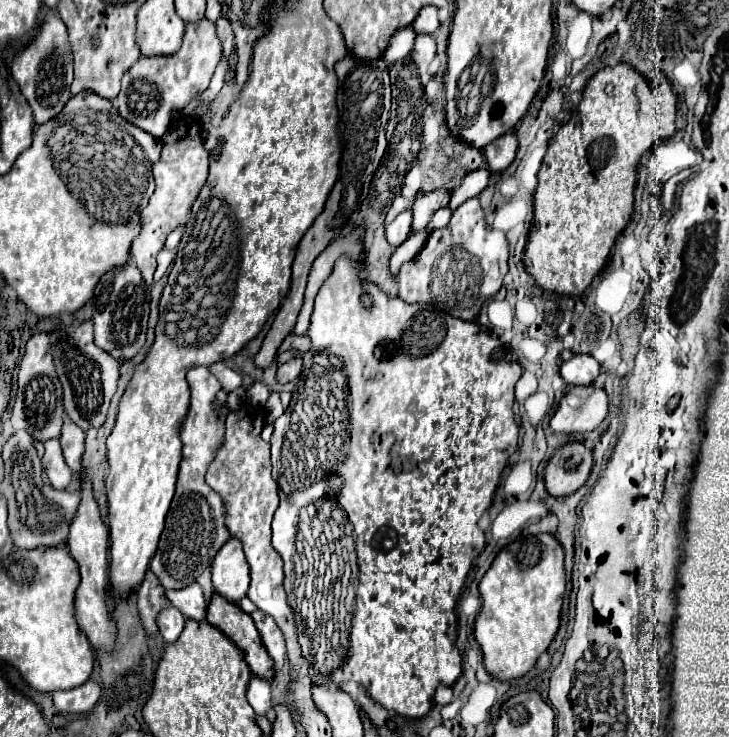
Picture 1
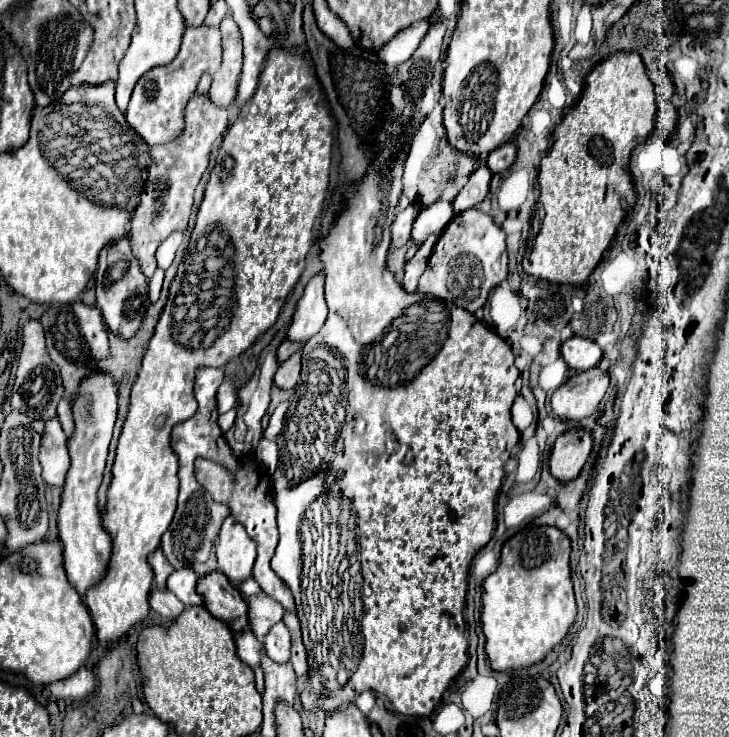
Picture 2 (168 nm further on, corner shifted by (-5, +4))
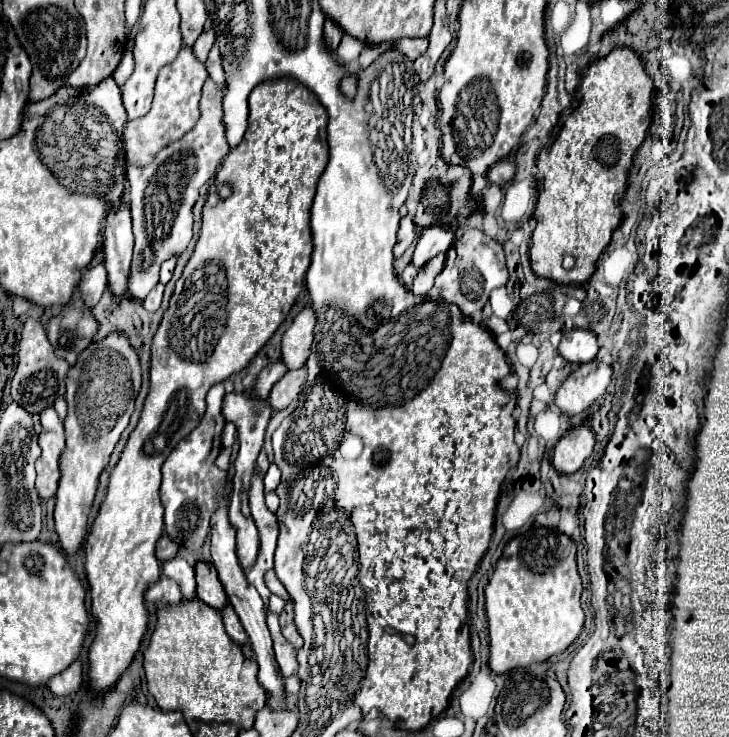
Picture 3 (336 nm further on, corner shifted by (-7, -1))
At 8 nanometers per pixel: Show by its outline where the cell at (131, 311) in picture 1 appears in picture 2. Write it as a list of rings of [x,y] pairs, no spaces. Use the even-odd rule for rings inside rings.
[[[128,235],[114,241],[112,245],[106,245],[100,251],[98,269],[96,269],[96,297],[98,297],[98,307],[102,309],[102,315],[104,315],[104,323],[110,327],[110,331],[126,339],[136,333],[148,309],[146,287],[148,287],[146,277],[138,269],[136,257],[130,253]]]

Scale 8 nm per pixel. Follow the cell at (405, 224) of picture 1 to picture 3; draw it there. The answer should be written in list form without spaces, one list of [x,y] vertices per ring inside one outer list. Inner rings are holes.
[[[404,216],[402,220],[400,220],[400,228],[398,228],[398,242],[396,242],[396,246],[394,246],[394,256],[396,258],[400,258],[404,252],[406,252],[406,248],[416,240],[416,224],[414,224],[414,220],[412,220],[412,216]]]

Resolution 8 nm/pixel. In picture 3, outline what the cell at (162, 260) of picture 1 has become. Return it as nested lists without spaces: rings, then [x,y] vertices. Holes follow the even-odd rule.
[[[156,284],[154,286],[154,290],[146,296],[146,300],[144,300],[144,308],[148,310],[148,312],[154,312],[154,310],[158,310],[160,308],[160,302],[162,302],[162,294],[164,294],[164,284]]]

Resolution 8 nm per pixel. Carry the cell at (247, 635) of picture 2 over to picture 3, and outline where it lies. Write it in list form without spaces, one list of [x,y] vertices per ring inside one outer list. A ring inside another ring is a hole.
[[[230,604],[222,610],[222,620],[224,620],[224,626],[226,626],[228,636],[230,636],[236,644],[240,644],[240,646],[248,644],[248,636],[246,636],[246,632],[244,632],[242,624],[240,624],[240,618],[236,616],[236,612],[232,610]]]

